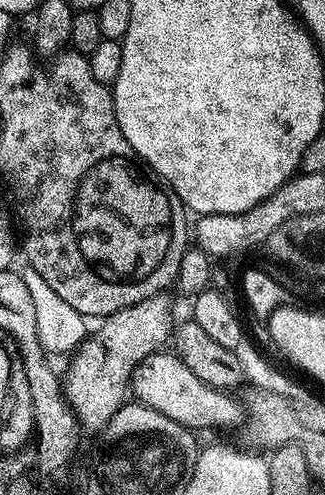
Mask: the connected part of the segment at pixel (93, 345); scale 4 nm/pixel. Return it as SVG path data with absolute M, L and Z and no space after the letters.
M165 296L148 298L139 304L131 304L119 312L108 315L100 323L97 334L90 333L72 355L69 375L64 375L63 389L80 425L86 431L100 432L115 416L115 412L127 401L131 379L137 365L147 356L158 353L164 342L170 341L175 330L173 310Z

